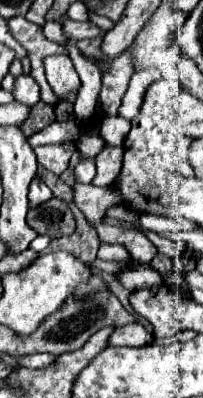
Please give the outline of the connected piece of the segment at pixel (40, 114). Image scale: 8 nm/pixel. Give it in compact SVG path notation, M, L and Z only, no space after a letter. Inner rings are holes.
M38 101L38 103L32 107L32 117L28 117L28 121L24 121L22 131L24 131L26 137L32 137L34 133L38 133L38 131L42 131L44 127L48 127L54 119L56 119L56 115L54 115L54 105L48 105L48 103Z

